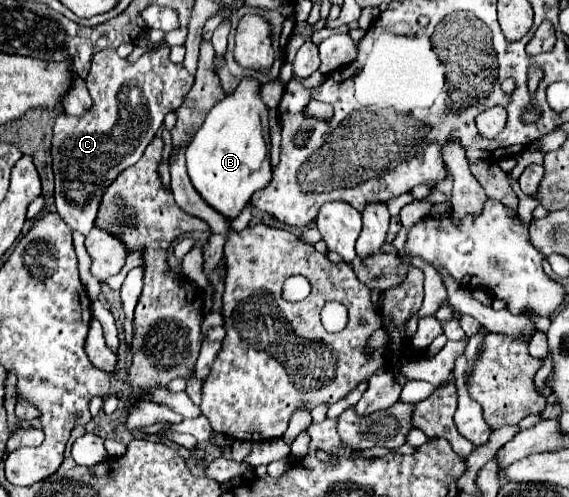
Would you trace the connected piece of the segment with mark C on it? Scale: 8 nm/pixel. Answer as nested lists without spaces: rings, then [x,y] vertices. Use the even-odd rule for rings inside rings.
[[[169,47],[141,55],[135,63],[121,59],[117,51],[105,49],[93,55],[87,89],[93,105],[81,117],[59,113],[53,127],[51,155],[55,173],[55,207],[61,219],[75,231],[87,235],[93,229],[99,201],[111,181],[135,165],[169,111],[185,101],[195,77],[169,61]]]

